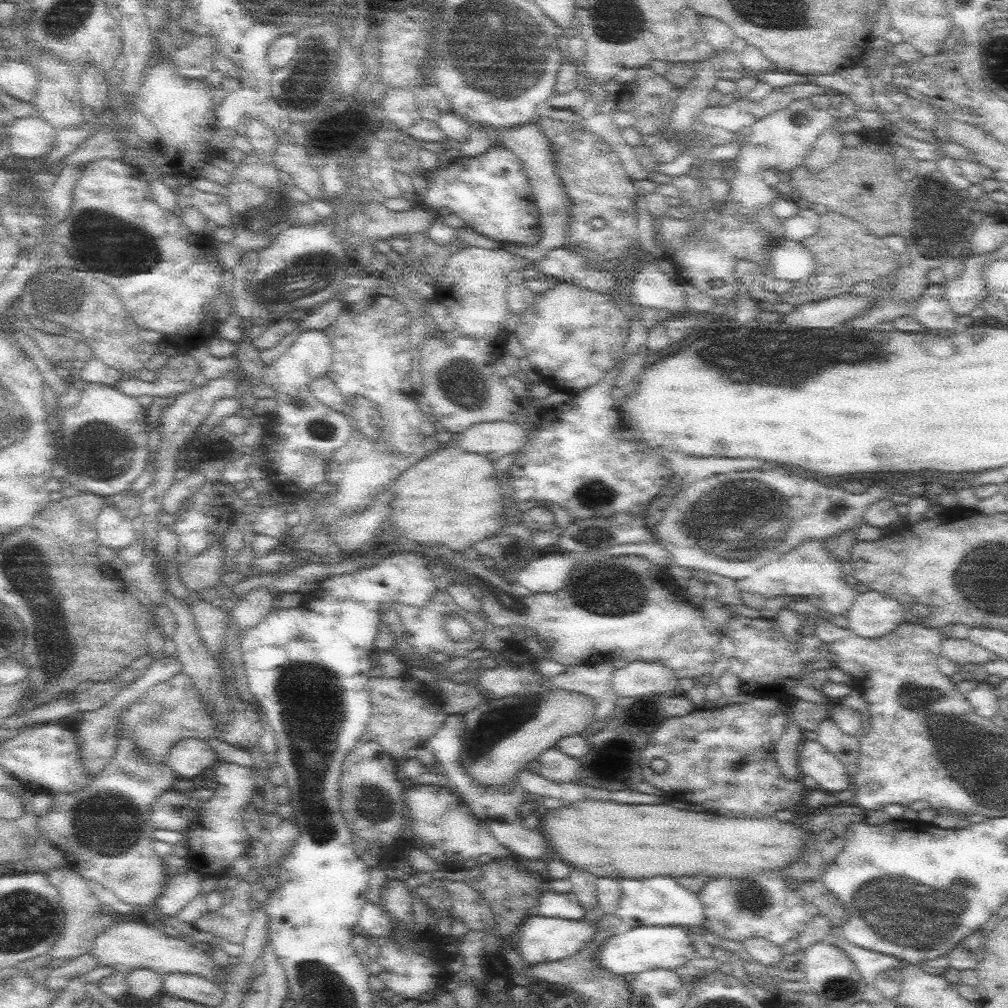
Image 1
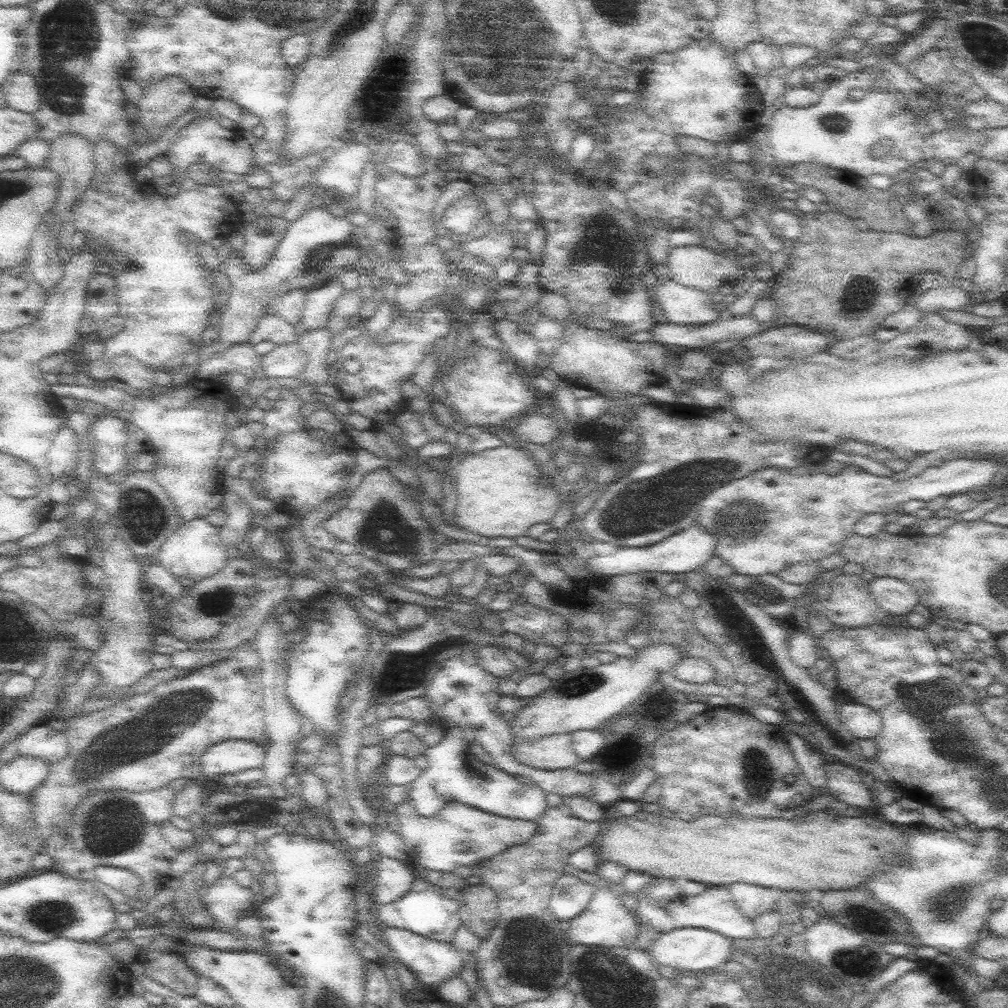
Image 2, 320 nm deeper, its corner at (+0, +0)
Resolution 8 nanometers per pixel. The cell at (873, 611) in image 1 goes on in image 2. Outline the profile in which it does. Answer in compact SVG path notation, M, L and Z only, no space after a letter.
M882 577L875 578L871 582L873 600L876 604L888 612L891 617L900 617L910 614L919 603L919 594L916 589L905 580Z

